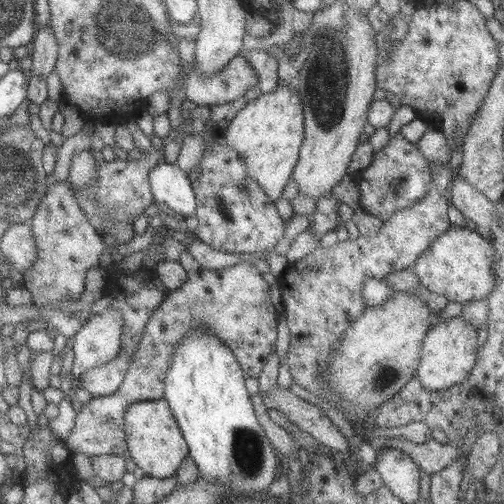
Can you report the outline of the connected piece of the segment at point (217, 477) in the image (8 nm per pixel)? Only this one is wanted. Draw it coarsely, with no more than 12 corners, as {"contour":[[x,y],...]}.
{"contour":[[209,328],[165,395],[199,477],[262,496],[276,452],[243,370]]}

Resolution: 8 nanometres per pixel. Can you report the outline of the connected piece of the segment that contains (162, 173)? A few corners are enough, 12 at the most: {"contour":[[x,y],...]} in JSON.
{"contour":[[160,163],[148,175],[153,198],[187,218],[197,202],[187,173]]}

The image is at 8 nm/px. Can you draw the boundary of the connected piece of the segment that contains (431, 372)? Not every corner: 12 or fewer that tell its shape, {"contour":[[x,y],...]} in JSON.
{"contour":[[444,319],[423,340],[422,386],[460,384],[476,364],[478,328]]}

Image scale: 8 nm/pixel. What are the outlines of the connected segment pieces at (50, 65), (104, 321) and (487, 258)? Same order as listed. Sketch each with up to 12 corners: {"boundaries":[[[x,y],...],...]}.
{"boundaries":[[[38,24],[32,42],[31,75],[55,70],[58,42],[51,24]],[[108,307],[75,334],[73,369],[120,353],[123,314]],[[451,225],[412,266],[452,302],[495,287],[495,248]]]}

